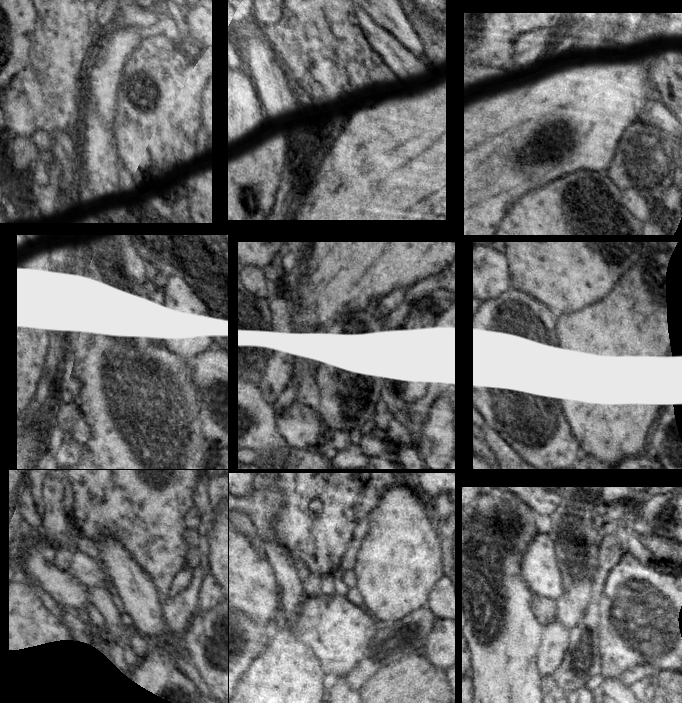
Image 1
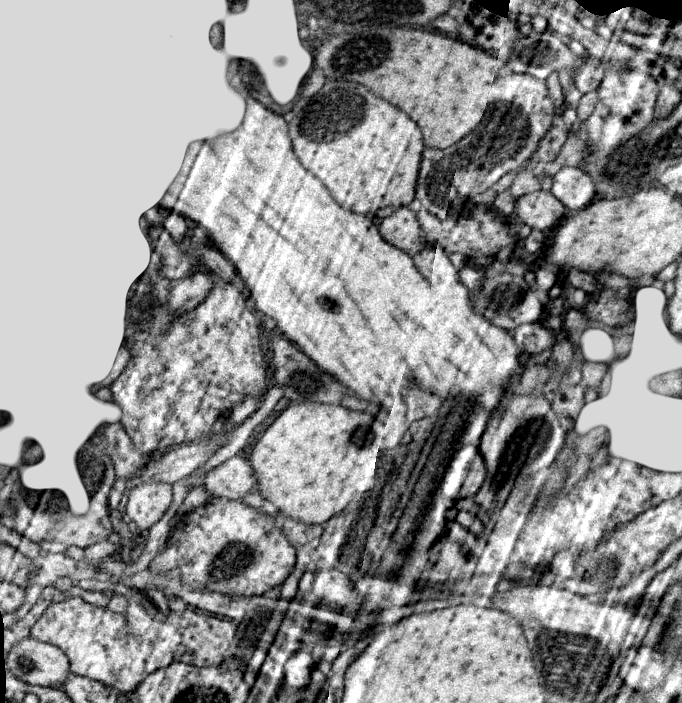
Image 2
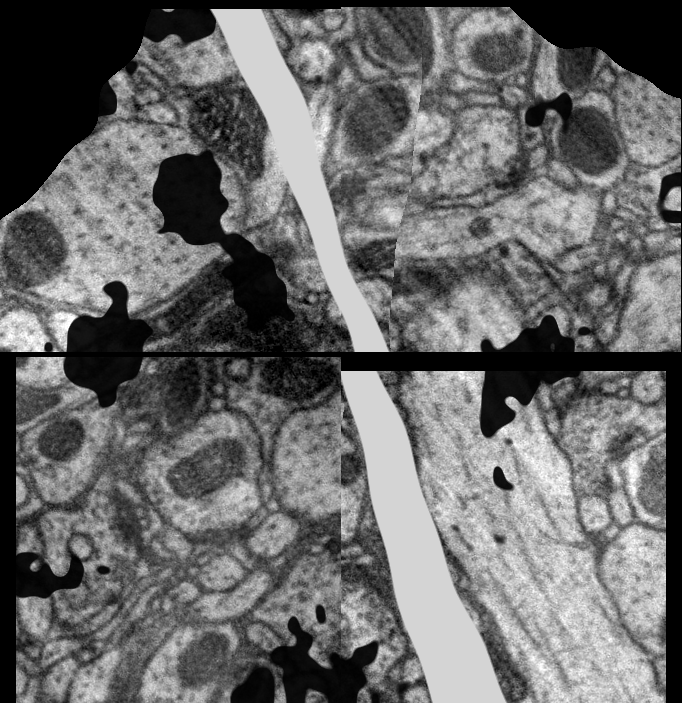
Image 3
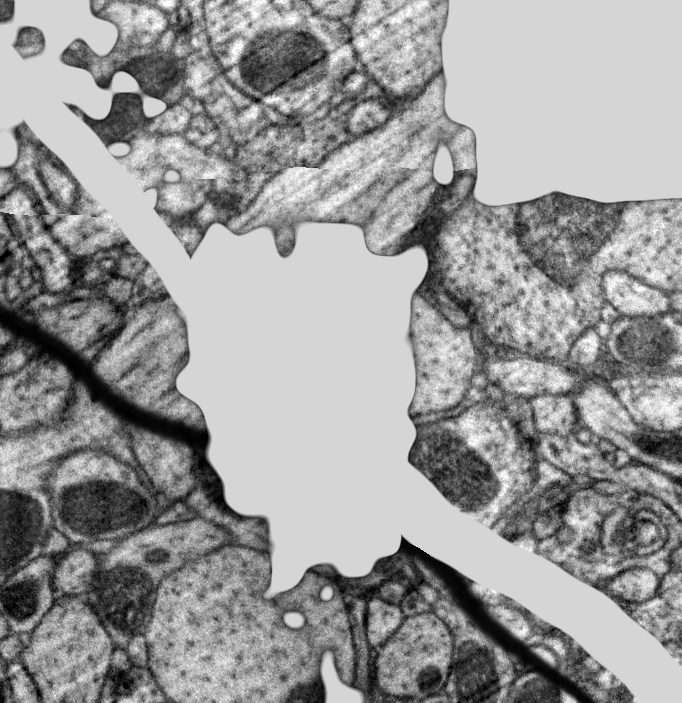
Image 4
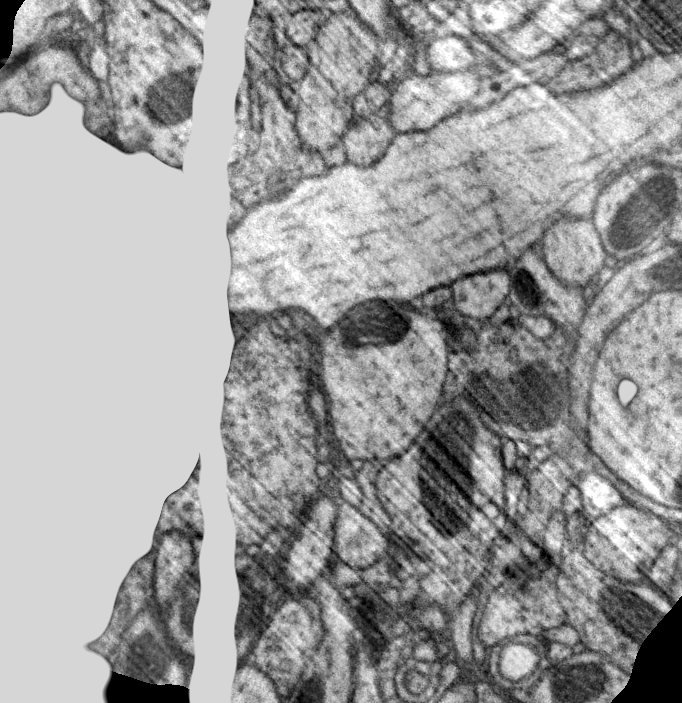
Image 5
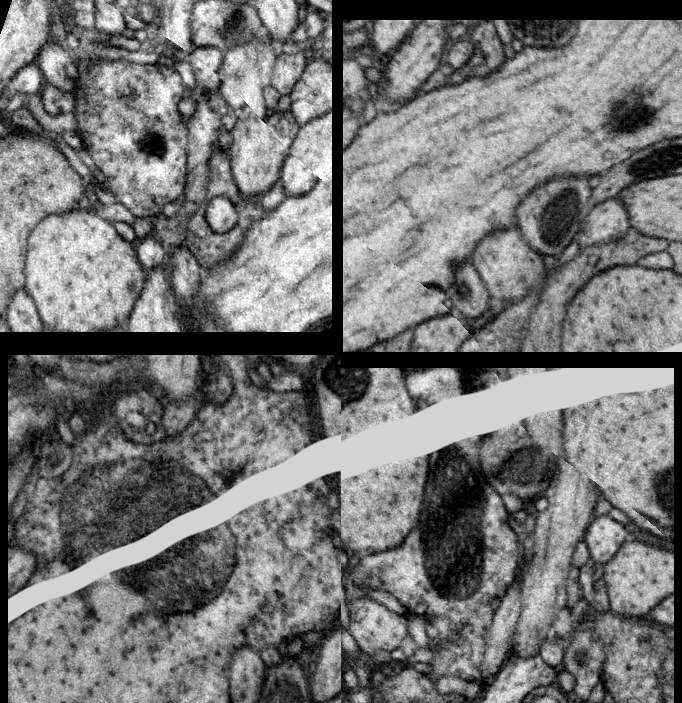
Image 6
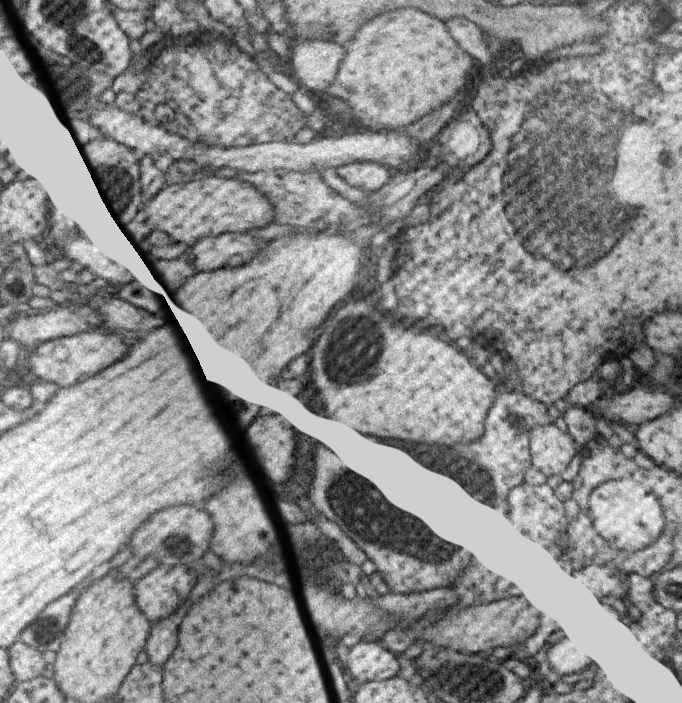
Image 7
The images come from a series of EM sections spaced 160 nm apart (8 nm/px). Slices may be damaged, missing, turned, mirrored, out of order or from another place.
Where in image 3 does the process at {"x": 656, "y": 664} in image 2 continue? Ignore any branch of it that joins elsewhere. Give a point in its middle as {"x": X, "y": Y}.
{"x": 310, "y": 58}

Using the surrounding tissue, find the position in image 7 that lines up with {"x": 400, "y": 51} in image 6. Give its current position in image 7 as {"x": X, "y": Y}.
{"x": 43, "y": 346}

